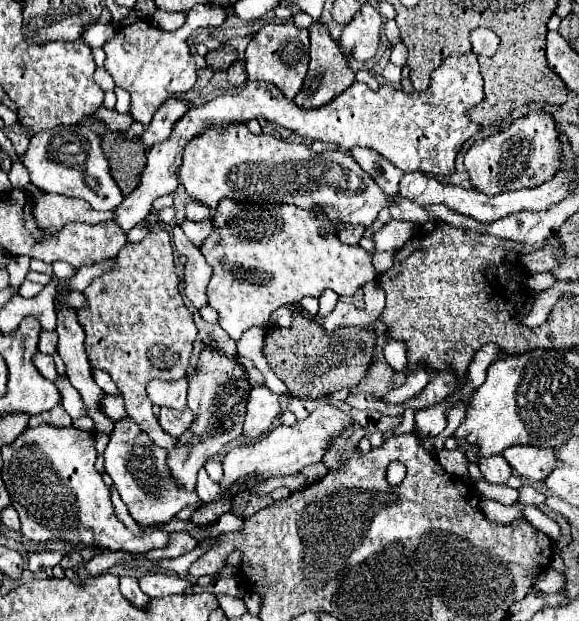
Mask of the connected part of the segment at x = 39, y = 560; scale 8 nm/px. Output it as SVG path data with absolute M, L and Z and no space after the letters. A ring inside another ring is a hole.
M28 552L28 568L40 572L42 568L54 568L62 560L62 552Z

